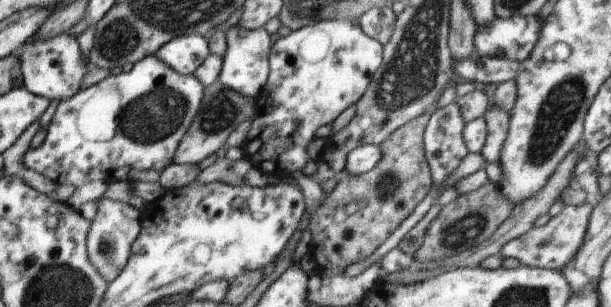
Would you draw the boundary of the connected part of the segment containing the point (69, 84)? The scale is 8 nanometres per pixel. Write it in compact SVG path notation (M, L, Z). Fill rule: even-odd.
M68 30L68 32L66 32L65 34L56 36L55 38L52 38L51 40L45 42L38 41L34 36L34 38L27 41L25 45L22 46L22 48L20 48L16 52L16 54L18 58L21 60L21 70L23 73L24 87L28 91L32 92L34 95L37 95L38 97L46 98L50 101L54 100L55 98L59 100L70 99L70 96L74 97L77 93L79 93L78 88L80 88L80 84L82 84L82 78L84 78L84 74L86 74L86 66L88 65L88 62L90 62L89 58L87 59L87 64L84 64L84 62L80 60L80 50L78 50L78 40L71 34L70 30Z

